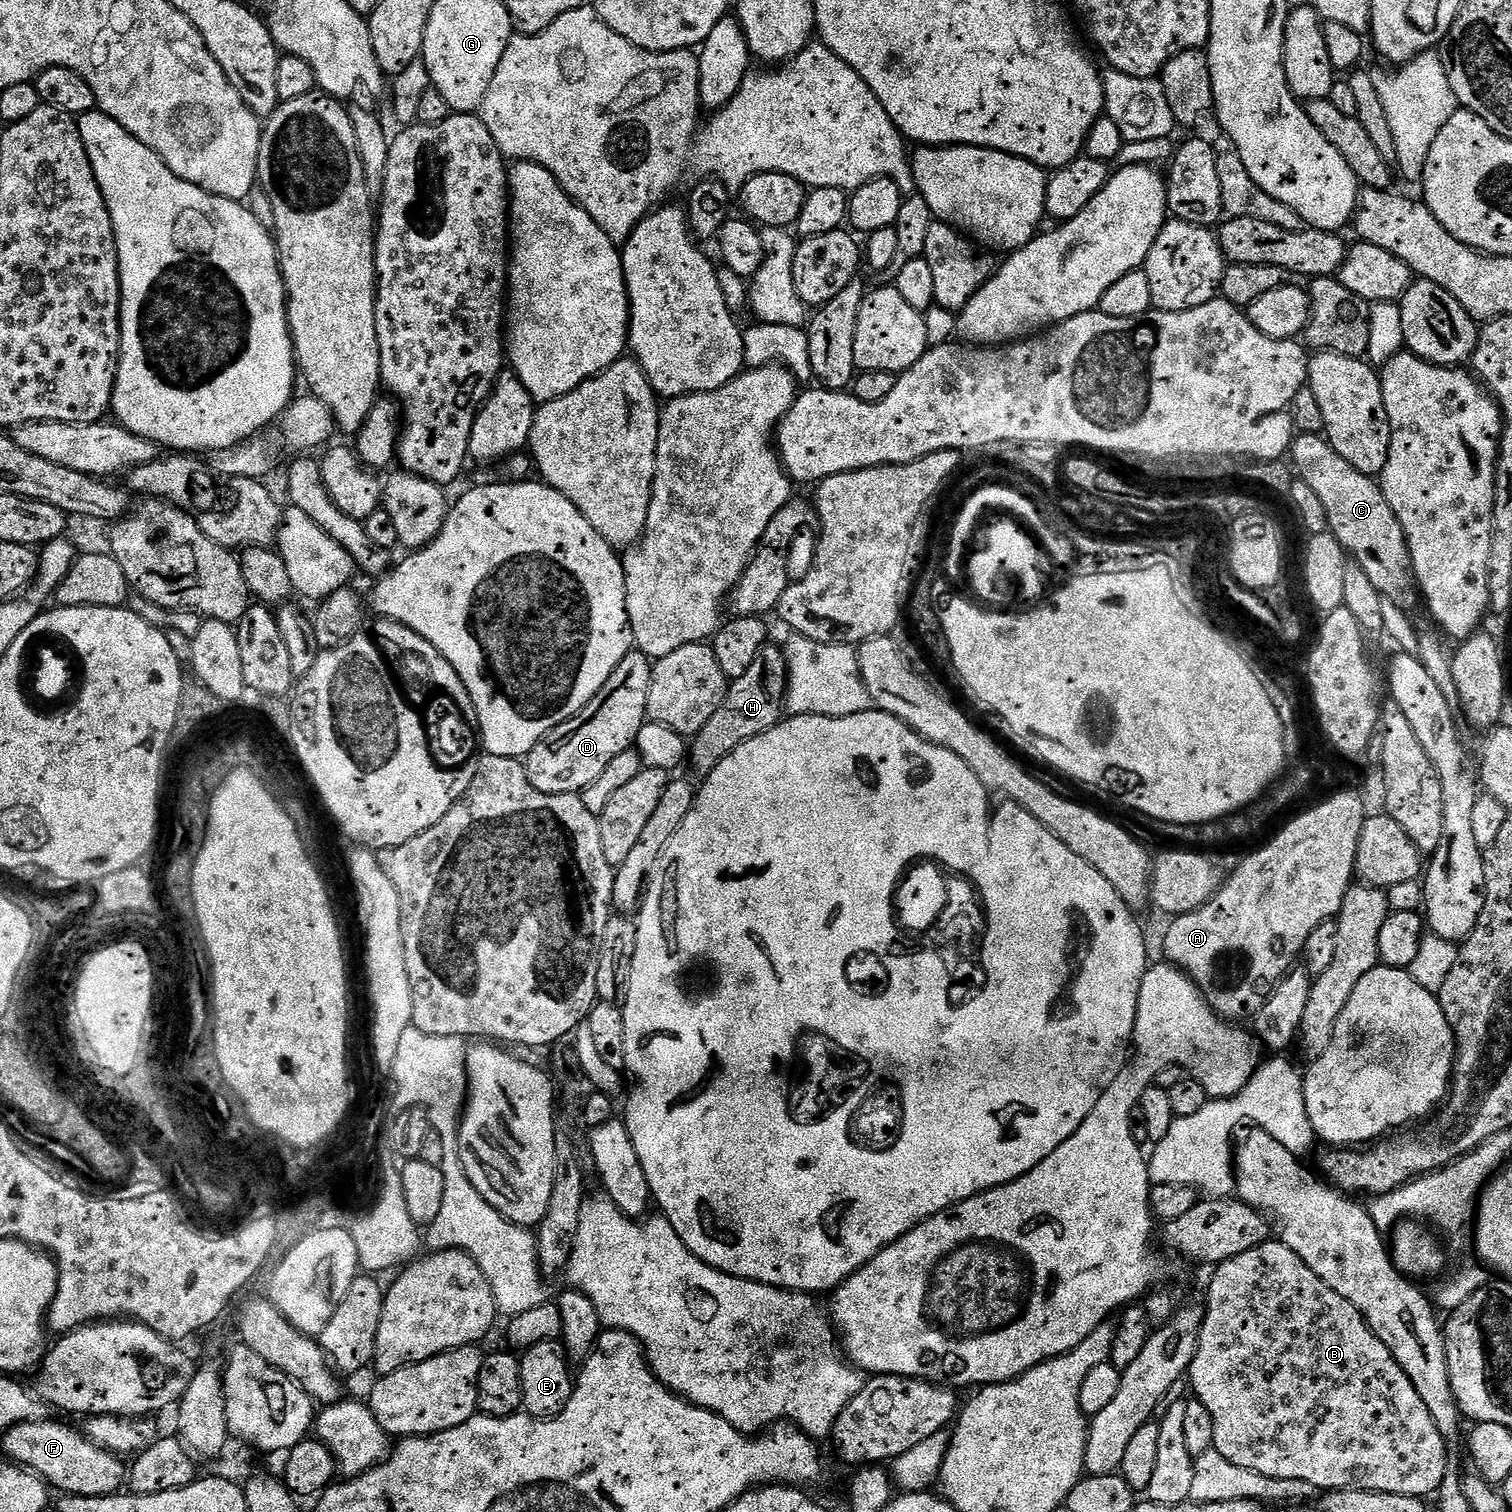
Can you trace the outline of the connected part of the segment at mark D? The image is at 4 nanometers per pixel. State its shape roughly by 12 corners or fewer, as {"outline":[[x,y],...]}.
{"outline":[[628,652],[529,750],[534,790],[583,793],[648,720],[653,661]]}

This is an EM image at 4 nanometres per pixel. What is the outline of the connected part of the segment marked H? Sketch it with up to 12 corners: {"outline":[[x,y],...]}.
{"outline":[[766,646],[690,744],[706,778],[786,716],[788,657]]}

